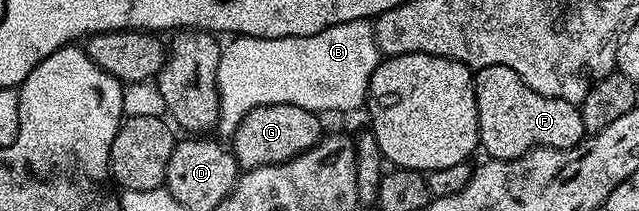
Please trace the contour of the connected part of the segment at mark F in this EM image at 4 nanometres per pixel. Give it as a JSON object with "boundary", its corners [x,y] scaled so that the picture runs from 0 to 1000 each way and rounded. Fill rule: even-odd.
{"boundary":[[[761,313],[750,327],[742,360],[745,389],[745,498],[748,502],[748,597],[751,602],[753,706],[764,716],[772,758],[803,758],[820,739],[834,701],[895,701],[914,659],[914,583],[906,507],[879,464],[861,464],[854,445],[842,445],[842,427],[829,427],[798,313]]]}

